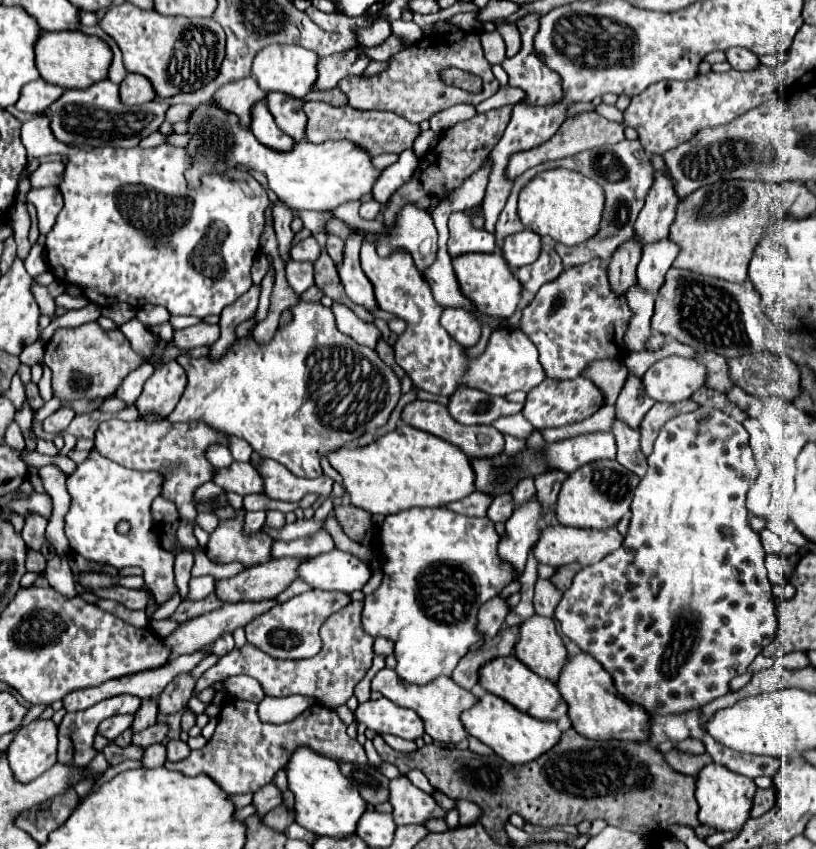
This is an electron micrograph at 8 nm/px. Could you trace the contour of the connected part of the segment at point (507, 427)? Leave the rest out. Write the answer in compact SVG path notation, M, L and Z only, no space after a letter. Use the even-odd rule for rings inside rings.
M513 414L513 416L505 416L505 418L499 418L493 422L493 426L503 432L503 434L511 434L511 436L517 436L517 438L527 438L533 430L533 426L525 420L523 414Z

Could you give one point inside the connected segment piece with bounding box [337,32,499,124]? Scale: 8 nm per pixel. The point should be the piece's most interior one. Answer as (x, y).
(411, 87)

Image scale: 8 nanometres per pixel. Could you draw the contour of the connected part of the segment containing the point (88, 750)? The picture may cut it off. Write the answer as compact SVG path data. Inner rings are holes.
M121 694L121 696L113 696L113 698L105 700L105 702L99 702L93 708L65 714L65 718L63 718L61 726L59 726L59 762L61 764L87 766L93 760L93 756L97 754L93 750L93 738L95 738L95 732L97 732L97 724L101 720L105 720L105 718L115 716L115 714L135 714L139 706L141 706L141 698L129 696L129 694Z

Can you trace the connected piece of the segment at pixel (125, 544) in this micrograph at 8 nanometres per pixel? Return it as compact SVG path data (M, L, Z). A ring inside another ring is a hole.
M95 448L89 452L87 460L75 468L73 474L67 476L67 490L71 496L69 512L65 514L65 536L69 540L69 546L73 552L81 554L87 560L93 560L101 566L113 566L117 570L125 566L141 566L145 570L145 584L153 592L157 604L161 606L167 602L175 592L175 574L173 574L173 562L175 556L161 548L159 544L159 526L155 524L151 516L151 502L161 494L163 490L163 476L159 472L137 472L121 468L119 464L109 462L105 456L101 456ZM121 520L127 520L131 524L127 534L117 532L117 524Z

